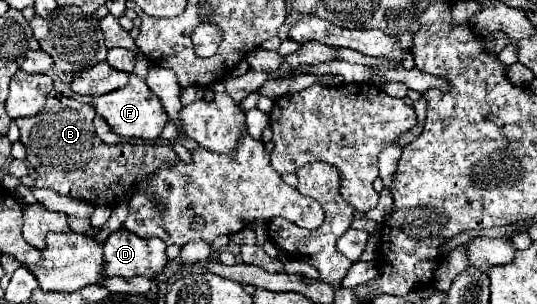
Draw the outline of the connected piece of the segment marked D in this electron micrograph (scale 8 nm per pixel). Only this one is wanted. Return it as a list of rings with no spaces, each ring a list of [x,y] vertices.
[[[121,228],[109,236],[103,248],[103,278],[147,276],[153,278],[167,264],[165,244],[157,238],[139,238]]]

